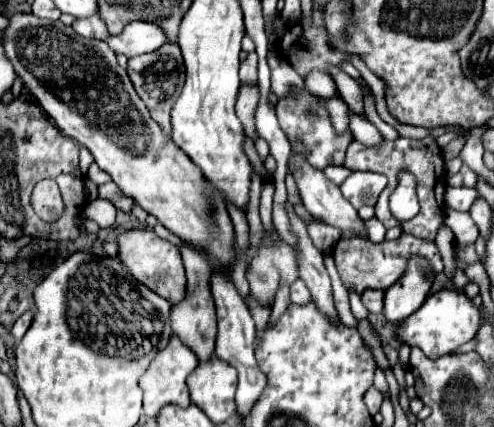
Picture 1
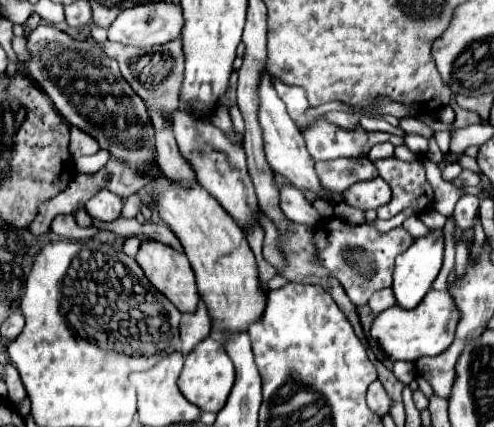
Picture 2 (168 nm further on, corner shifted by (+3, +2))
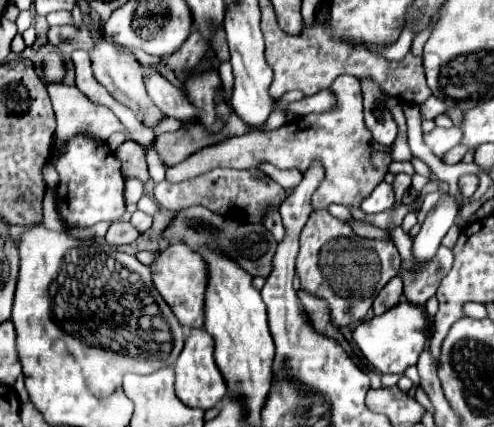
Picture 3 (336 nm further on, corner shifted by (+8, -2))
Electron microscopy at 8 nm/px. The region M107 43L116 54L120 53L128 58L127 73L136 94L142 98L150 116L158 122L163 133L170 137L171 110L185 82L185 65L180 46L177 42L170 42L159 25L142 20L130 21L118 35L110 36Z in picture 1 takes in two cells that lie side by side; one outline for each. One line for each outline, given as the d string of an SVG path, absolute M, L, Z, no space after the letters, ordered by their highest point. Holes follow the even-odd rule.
M130 21L118 35L110 36L108 45L127 58L153 53L168 42L165 31L148 21Z
M166 42L153 53L136 55L127 61L127 73L132 80L136 94L142 98L150 116L163 129L163 133L171 136L171 110L176 99L180 96L185 82L185 65L180 46L177 42Z

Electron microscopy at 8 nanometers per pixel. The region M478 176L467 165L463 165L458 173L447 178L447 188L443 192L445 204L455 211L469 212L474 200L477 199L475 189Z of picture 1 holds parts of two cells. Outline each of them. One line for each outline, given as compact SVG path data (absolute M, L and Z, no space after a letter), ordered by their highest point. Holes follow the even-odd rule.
M463 165L458 173L447 178L447 186L451 188L469 187L475 188L478 181L478 176L473 173L467 165Z
M447 186L443 192L445 204L455 211L469 212L474 200L477 199L477 190L469 187L451 188Z

